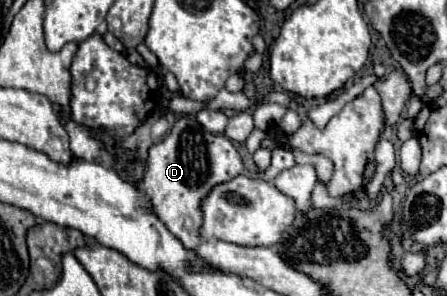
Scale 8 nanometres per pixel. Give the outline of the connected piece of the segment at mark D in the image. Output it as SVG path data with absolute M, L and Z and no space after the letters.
M182 115L172 131L156 145L150 147L148 153L148 169L142 181L142 189L146 191L146 195L150 195L152 205L154 205L154 215L168 227L168 231L172 235L176 235L184 249L194 251L200 243L200 227L202 227L202 199L206 199L206 193L210 193L210 189L214 189L214 185L220 185L222 181L232 181L234 177L238 177L238 173L242 175L254 175L248 169L244 169L242 159L238 155L238 151L234 149L234 145L230 143L230 139L226 135L212 135L206 129L202 129L202 125L198 125L198 121L194 121L194 115Z

